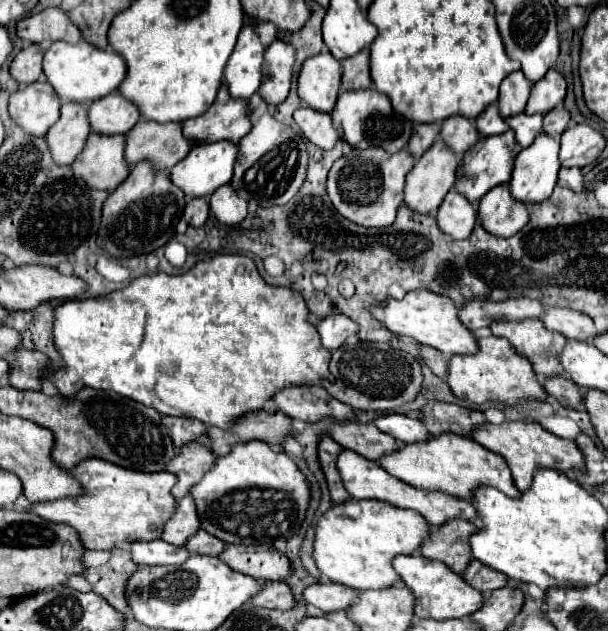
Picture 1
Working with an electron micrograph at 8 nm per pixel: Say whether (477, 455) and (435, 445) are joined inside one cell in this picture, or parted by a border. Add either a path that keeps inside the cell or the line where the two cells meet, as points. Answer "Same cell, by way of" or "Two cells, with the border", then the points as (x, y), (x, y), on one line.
Same cell, by way of (455, 446), (441, 448)

